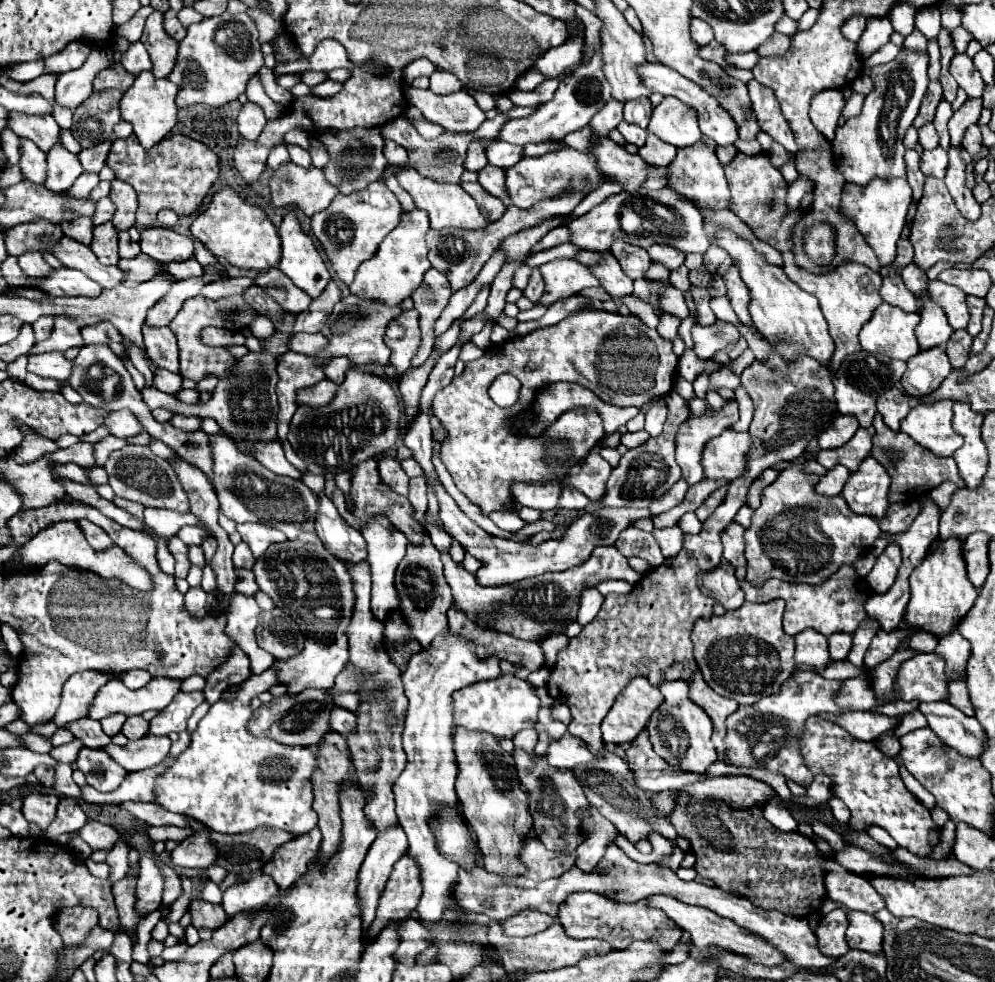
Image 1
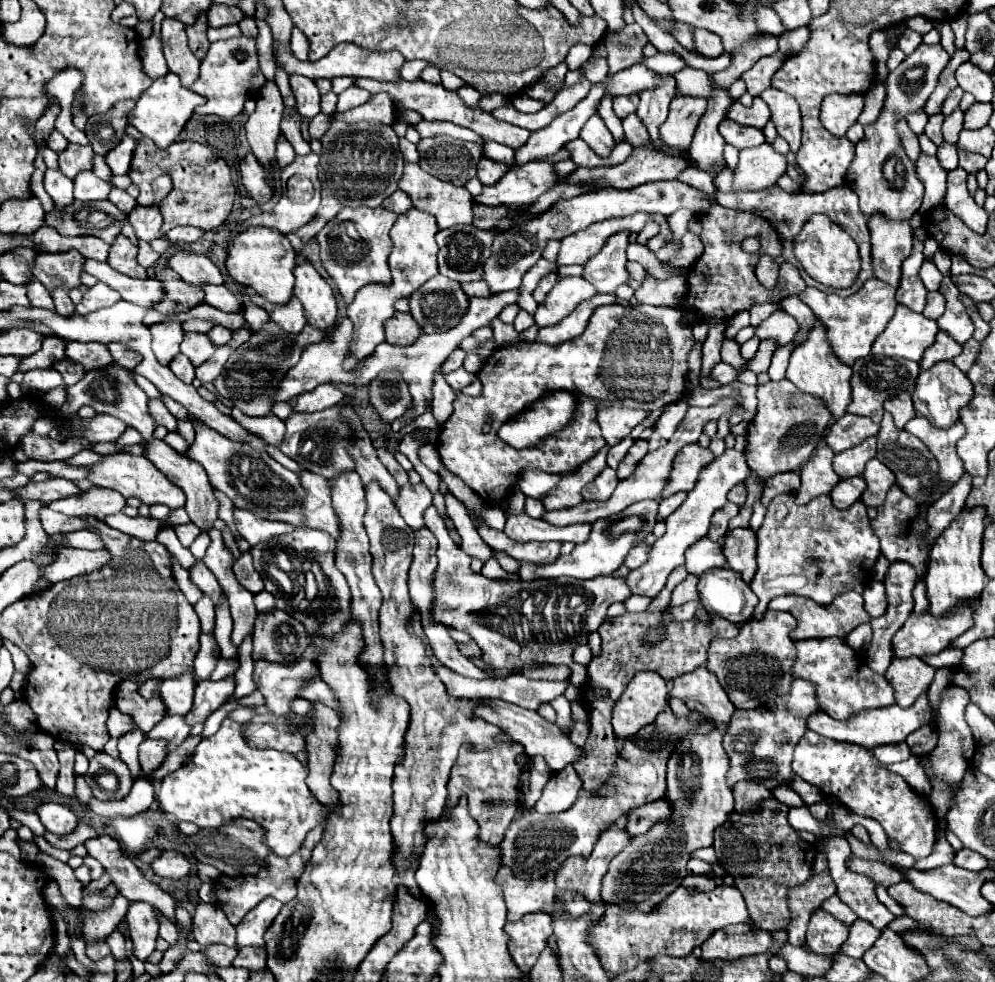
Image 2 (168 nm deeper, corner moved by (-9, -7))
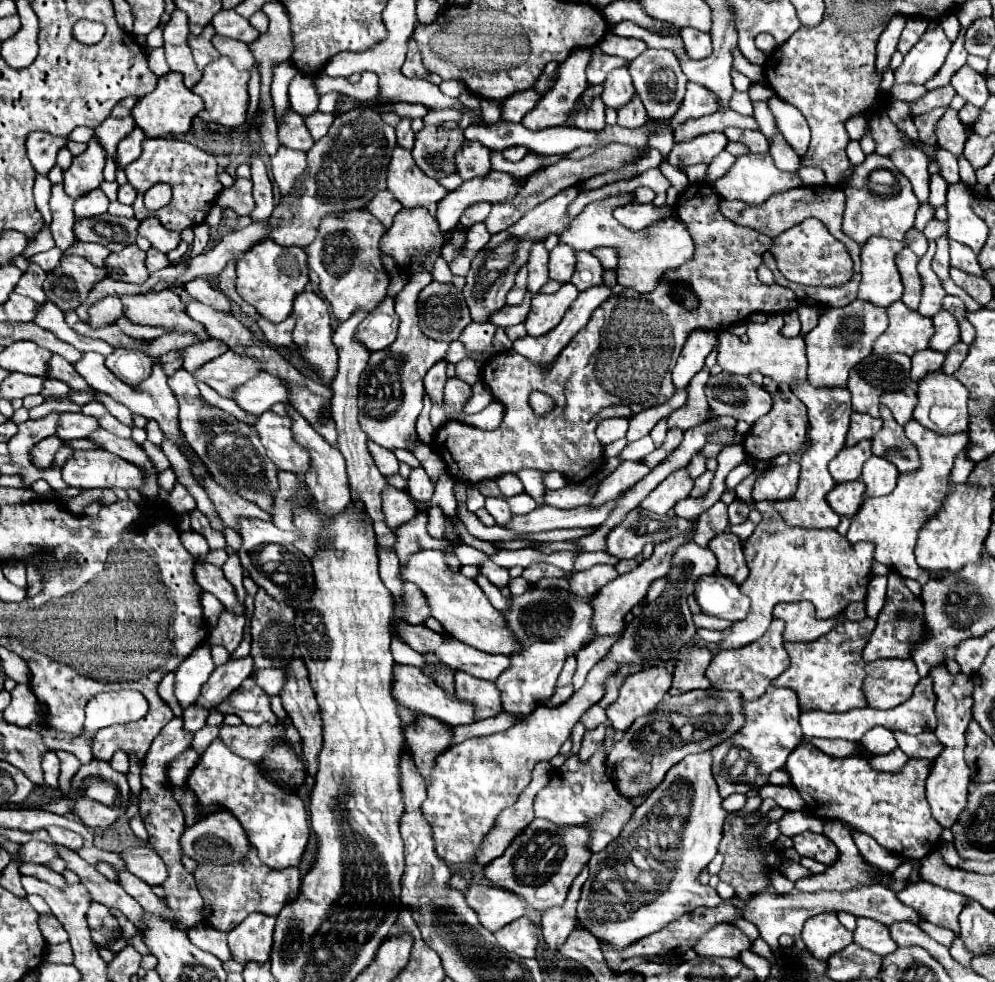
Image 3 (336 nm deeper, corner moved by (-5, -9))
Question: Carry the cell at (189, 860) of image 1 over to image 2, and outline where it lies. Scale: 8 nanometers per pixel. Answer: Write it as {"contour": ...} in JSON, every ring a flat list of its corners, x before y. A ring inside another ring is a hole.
{"contour":[[161,851,161,855,151,863,151,869,159,877,183,879,191,873,191,861,177,851]]}

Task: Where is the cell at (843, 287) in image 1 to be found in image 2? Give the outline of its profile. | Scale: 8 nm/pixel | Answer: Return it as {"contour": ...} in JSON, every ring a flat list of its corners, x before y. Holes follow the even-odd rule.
{"contour":[[875,277,869,279,855,295,851,295,847,299,841,299,837,295,827,295,813,287,807,287,799,297,803,303,807,303,811,307,815,317,819,317,819,321,823,321,823,325,827,325,827,341,831,343,835,357,839,357,839,361,843,361,845,365,853,365,859,357,869,355,873,341,887,327,887,323,891,321,895,307,897,307,895,287,891,287,883,281,877,281]]}

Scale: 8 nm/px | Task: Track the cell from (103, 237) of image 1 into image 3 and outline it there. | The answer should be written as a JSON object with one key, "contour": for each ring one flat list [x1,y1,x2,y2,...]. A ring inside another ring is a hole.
{"contour":[[127,245,125,249,111,253,105,259,105,269,111,279,125,283,145,283,149,271,145,269,145,253,137,245]]}

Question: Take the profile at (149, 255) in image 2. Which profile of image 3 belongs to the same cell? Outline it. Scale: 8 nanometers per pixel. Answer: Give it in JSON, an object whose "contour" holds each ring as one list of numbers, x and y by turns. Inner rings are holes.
{"contour":[[151,247,151,249,147,251,145,265,147,265,149,273,153,273,153,271,159,271,159,269,163,269,163,267,171,265,171,263,169,263,169,259,167,259,167,255,165,255,165,253,159,253,159,251,155,251,155,249]]}

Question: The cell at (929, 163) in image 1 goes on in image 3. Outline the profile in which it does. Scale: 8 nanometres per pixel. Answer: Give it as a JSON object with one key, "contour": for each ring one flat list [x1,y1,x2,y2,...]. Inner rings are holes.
{"contour":[[905,147,905,149,897,149,891,153,891,159,895,163,895,167,899,167,899,171,911,181,913,191,919,199,919,203,927,203,929,199,929,159,927,155,919,149,919,147]]}

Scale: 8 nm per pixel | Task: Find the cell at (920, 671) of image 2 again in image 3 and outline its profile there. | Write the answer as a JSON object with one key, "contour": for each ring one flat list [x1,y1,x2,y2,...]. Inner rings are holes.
{"contour":[[877,659,865,667,865,695,869,707,891,709,913,695,919,673,913,659]]}

